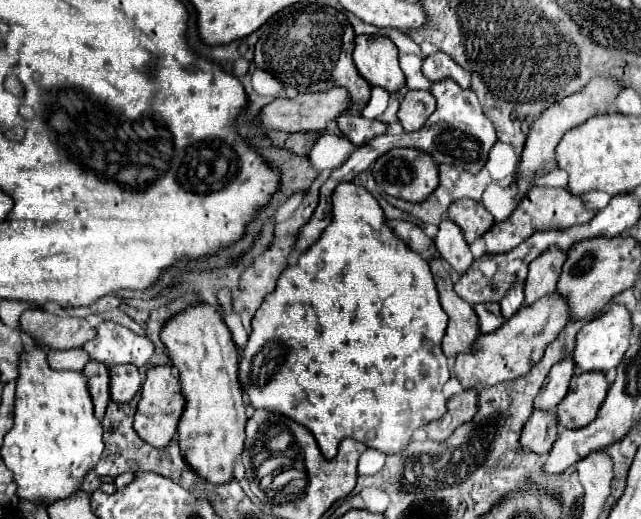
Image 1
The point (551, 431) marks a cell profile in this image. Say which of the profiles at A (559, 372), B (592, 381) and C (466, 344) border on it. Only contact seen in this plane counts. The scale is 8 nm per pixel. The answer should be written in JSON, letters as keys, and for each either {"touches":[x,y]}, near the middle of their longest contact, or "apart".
{"A":{"touches":[544,410]},"B":{"touches":[556,419]},"C":"apart"}

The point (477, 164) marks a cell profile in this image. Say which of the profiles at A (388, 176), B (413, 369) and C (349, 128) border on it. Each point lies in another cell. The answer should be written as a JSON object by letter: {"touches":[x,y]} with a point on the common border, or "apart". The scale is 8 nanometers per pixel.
{"A":{"touches":[406,147]},"B":{"touches":[330,216]},"C":{"touches":[371,139]}}

